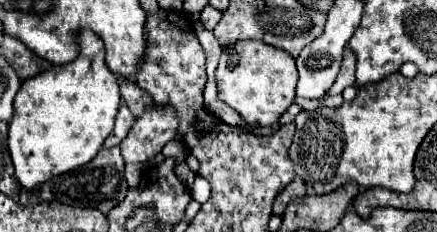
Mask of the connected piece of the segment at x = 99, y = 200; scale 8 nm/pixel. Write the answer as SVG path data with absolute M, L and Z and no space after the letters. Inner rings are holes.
M111 147L111 149L101 149L95 159L91 159L87 165L53 177L41 185L37 185L31 191L25 191L25 187L21 187L19 193L19 201L23 205L29 205L33 201L59 201L59 203L69 203L69 205L77 205L77 207L91 207L91 209L99 209L101 213L109 213L117 203L121 203L125 199L127 193L127 181L123 177L123 159L121 159L121 149L119 147Z

